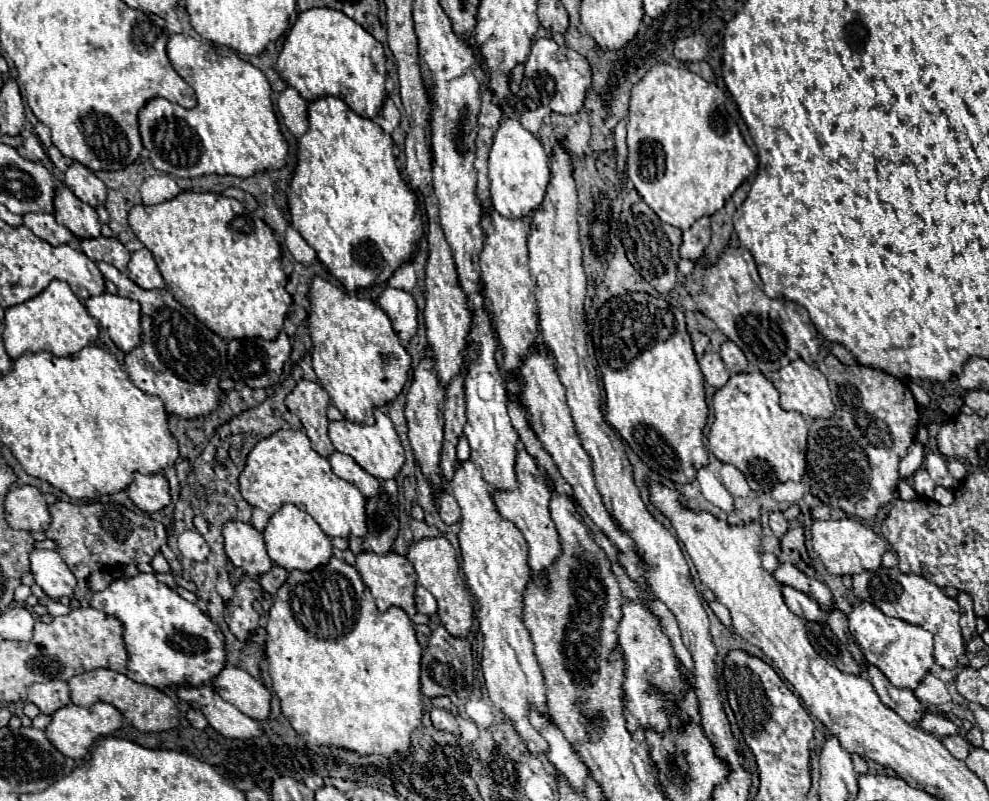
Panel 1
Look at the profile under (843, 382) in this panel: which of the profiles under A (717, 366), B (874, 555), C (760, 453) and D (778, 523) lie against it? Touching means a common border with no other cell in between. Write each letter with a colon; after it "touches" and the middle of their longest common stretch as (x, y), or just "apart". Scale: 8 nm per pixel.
A: apart
B: touches (851, 515)
C: touches (806, 451)
D: apart

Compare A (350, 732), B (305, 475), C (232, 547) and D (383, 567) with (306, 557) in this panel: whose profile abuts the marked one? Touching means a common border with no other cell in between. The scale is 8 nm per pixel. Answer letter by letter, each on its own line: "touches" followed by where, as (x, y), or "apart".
A: touches (313, 568)
B: touches (307, 513)
C: touches (266, 549)
D: apart

